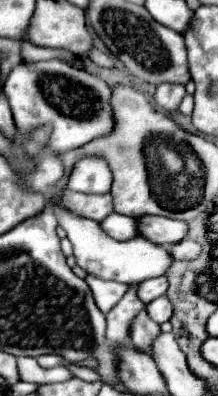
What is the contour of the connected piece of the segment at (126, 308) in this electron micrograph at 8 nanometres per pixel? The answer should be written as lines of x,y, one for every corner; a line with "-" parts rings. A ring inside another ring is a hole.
130,285
126,295
106,313
106,337
110,343
118,343
120,347
130,345
130,323
136,317
140,309
144,309
144,303
136,297
138,285

